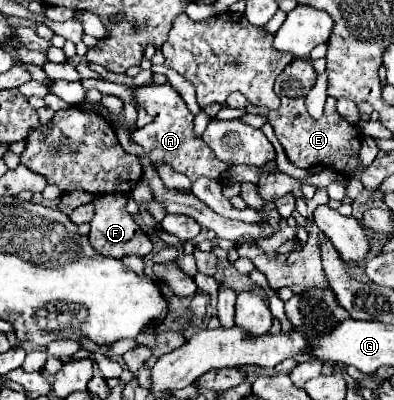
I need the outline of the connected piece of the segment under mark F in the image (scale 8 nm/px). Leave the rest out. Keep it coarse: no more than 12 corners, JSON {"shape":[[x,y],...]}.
{"shape":[[124,194],[94,200],[98,254],[146,256],[152,242],[126,212]]}

